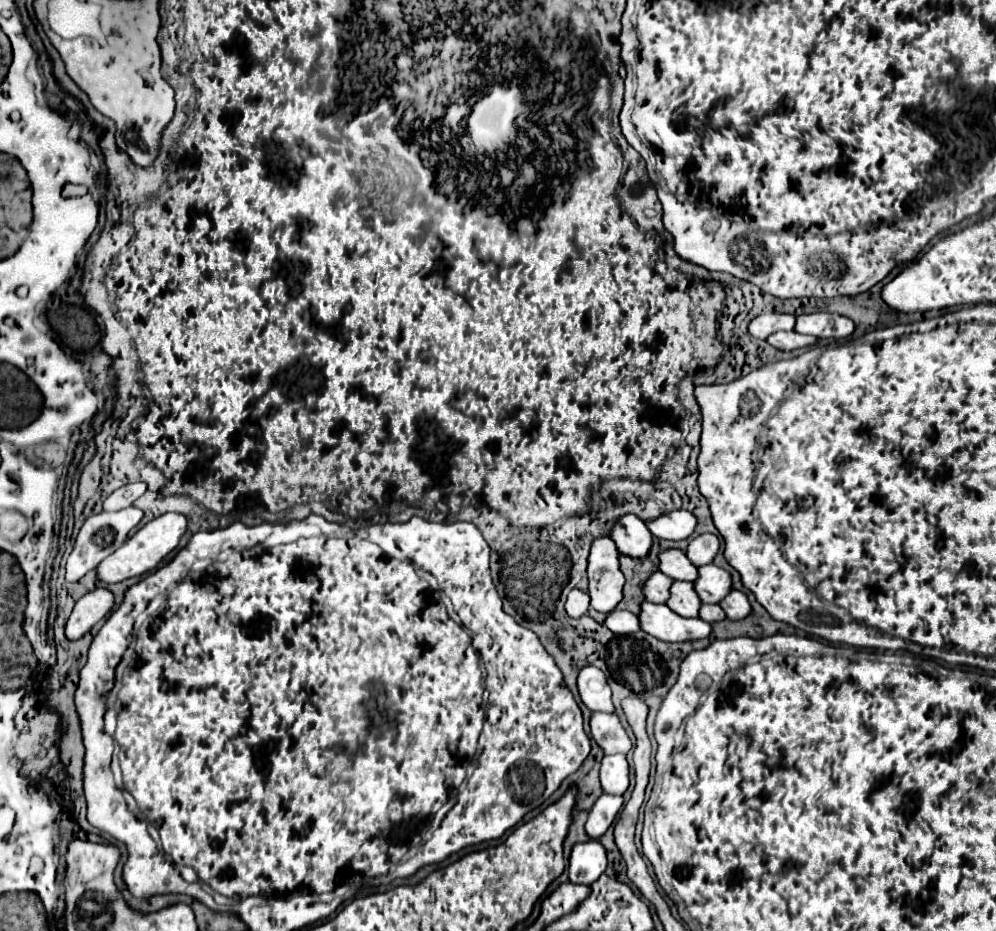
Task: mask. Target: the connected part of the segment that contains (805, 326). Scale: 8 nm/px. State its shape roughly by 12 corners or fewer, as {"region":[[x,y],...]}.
{"region":[[837,313],[799,315],[797,333],[843,339],[853,321]]}

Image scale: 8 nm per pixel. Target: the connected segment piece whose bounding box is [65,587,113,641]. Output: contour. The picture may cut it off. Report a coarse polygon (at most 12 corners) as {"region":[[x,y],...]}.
{"region":[[111,591],[83,595],[65,625],[69,641],[81,639],[113,609]]}

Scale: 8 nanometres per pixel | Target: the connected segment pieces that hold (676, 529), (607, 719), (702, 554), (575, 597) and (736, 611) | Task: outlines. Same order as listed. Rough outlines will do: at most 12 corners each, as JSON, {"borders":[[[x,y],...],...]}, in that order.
{"borders":[[[685,509],[645,521],[653,537],[687,539],[695,515]],[[593,713],[591,737],[605,755],[627,753],[631,739],[615,713]],[[711,533],[691,539],[685,555],[693,565],[711,563],[719,539]],[[573,589],[565,613],[579,619],[589,609],[589,595]],[[731,589],[719,601],[727,619],[745,619],[751,613],[747,597]]]}

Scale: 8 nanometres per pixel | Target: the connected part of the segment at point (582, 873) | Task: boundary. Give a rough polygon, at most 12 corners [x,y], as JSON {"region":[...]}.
{"region":[[599,841],[575,843],[569,881],[591,885],[607,867]]}

